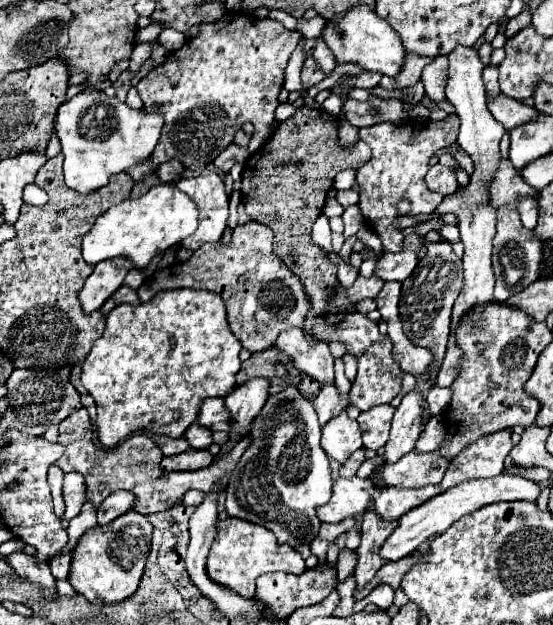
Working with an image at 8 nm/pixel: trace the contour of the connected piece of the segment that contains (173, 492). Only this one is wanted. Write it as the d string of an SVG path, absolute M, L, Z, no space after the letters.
M75 409L67 419L63 419L59 423L59 439L61 445L65 445L65 453L63 457L55 463L57 467L63 469L63 473L81 473L85 477L85 497L93 507L99 507L103 503L103 499L107 495L111 495L113 491L125 489L131 491L135 495L135 511L149 515L149 513L157 513L157 511L165 511L169 507L173 507L173 503L177 505L181 501L181 495L187 489L211 489L213 481L221 481L221 489L225 489L225 481L229 479L229 473L233 471L233 465L237 465L245 445L249 445L249 439L243 437L241 441L237 441L237 445L227 451L223 457L219 457L213 465L209 465L207 469L199 469L199 471L175 471L175 473L163 473L159 463L163 459L163 453L153 445L153 441L147 435L131 435L129 439L125 439L121 445L113 447L113 449L103 449L97 447L93 443L93 429L91 429L91 419L87 415L87 409Z

